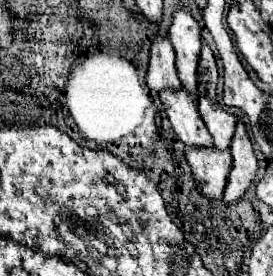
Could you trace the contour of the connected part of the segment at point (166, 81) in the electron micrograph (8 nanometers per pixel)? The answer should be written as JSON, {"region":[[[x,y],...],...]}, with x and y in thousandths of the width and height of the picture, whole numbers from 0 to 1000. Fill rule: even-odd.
{"region":[[[593,138],[557,159],[535,304],[557,333],[652,326],[667,312],[645,268],[645,239],[637,239],[637,174],[615,138]]]}

